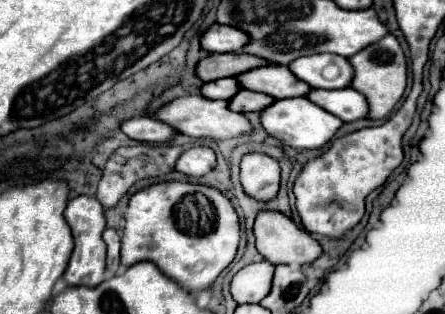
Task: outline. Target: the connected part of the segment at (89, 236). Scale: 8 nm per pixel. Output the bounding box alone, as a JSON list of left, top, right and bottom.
[63,196,105,286]

